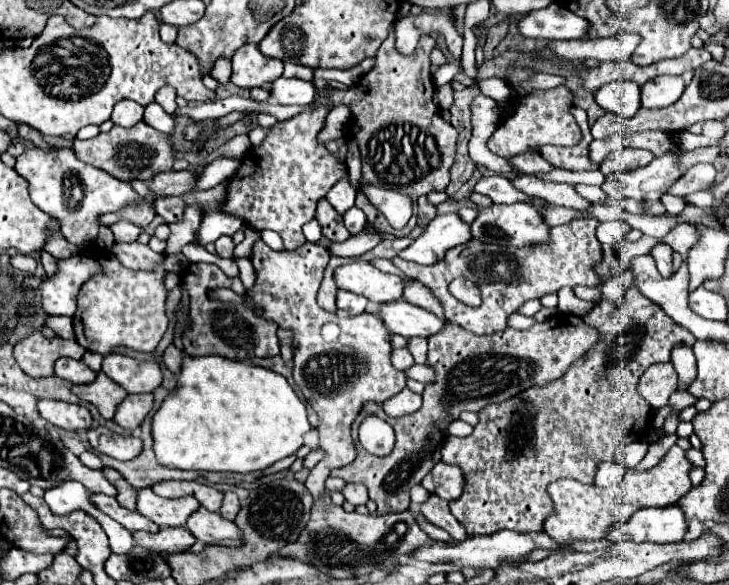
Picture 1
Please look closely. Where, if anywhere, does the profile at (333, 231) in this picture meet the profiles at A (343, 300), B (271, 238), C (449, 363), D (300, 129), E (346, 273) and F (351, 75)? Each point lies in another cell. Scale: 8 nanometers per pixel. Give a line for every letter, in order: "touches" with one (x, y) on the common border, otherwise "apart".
A: apart
B: apart
C: apart
D: touches (316, 207)
E: apart
F: apart

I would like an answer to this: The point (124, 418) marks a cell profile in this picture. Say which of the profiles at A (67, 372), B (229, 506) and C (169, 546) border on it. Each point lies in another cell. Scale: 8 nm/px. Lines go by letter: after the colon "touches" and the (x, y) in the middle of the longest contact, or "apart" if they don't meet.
A: apart
B: apart
C: apart

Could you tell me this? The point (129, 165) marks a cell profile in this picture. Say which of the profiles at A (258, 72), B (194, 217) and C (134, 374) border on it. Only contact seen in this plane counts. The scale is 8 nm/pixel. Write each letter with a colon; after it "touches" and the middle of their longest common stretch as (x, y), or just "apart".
A: apart
B: apart
C: apart

